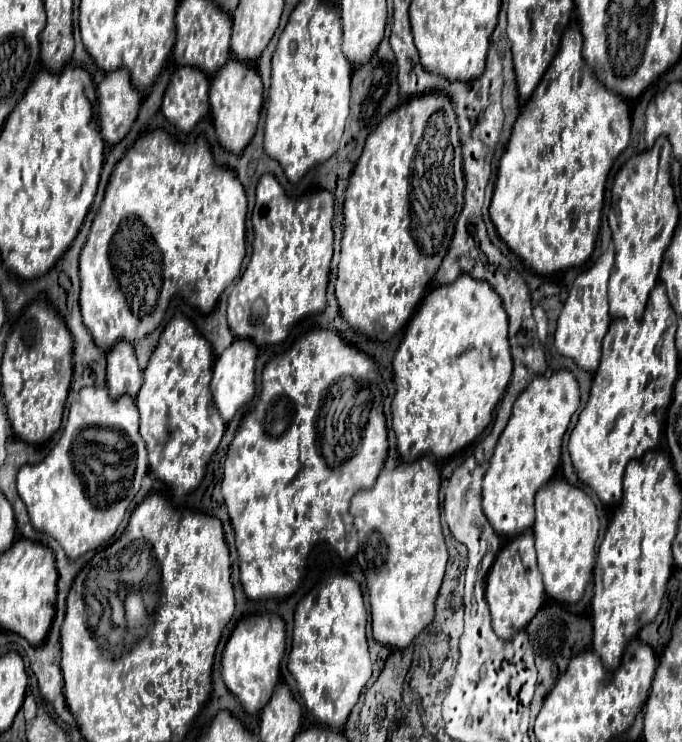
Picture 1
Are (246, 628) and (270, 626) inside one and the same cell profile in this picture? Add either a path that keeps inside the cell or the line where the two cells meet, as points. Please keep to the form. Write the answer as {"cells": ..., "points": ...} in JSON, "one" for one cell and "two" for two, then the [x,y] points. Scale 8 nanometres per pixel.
{"cells":"one","points":[[258,628]]}

